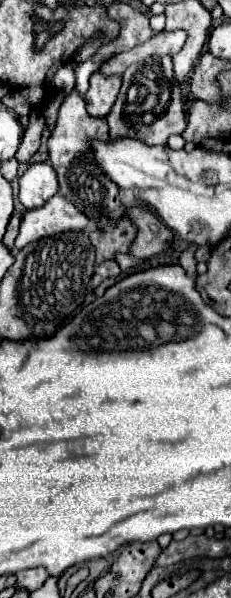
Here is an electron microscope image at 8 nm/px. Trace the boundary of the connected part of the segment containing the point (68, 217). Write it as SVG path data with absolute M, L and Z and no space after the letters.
M56 193L42 207L24 213L20 223L20 233L16 237L16 247L22 249L24 245L40 237L56 235L62 231L82 231L86 225L88 217L82 215L82 211L74 203Z

